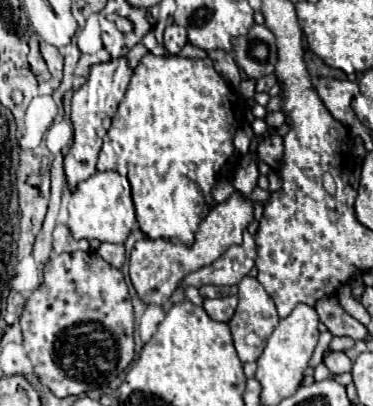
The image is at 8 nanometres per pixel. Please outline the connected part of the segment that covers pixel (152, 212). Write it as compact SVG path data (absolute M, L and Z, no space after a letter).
M145 54L141 58L141 62L135 68L133 78L129 82L125 98L121 100L121 104L117 108L117 114L113 116L113 124L111 124L111 128L107 132L107 138L103 140L103 148L99 152L97 170L99 172L114 170L129 178L129 184L131 184L131 190L133 190L133 204L135 204L135 212L137 212L137 222L139 222L139 228L143 230L143 234L147 238L151 238L151 240L159 240L159 238L163 238L163 240L179 240L185 246L195 244L195 234L199 230L199 224L201 224L203 216L207 216L207 212L211 212L211 208L215 206L211 190L213 190L213 186L217 182L219 170L233 156L233 134L235 134L235 130L239 126L239 112L241 112L241 102L239 102L237 94L215 72L213 62L209 58L205 58L205 60L199 60L199 58L193 60L193 58L181 58L181 56L165 58L165 56L155 56L155 54Z

